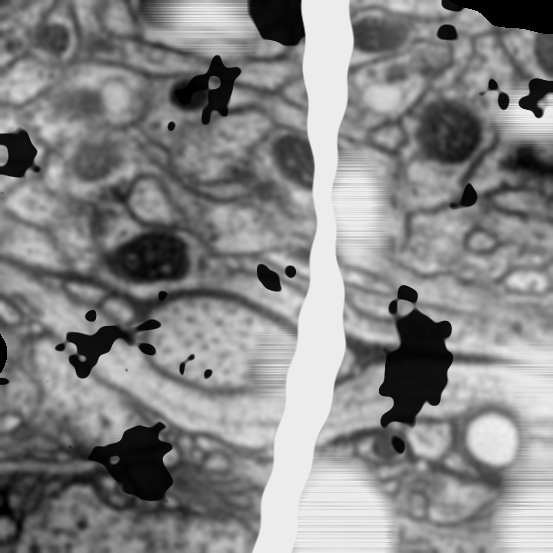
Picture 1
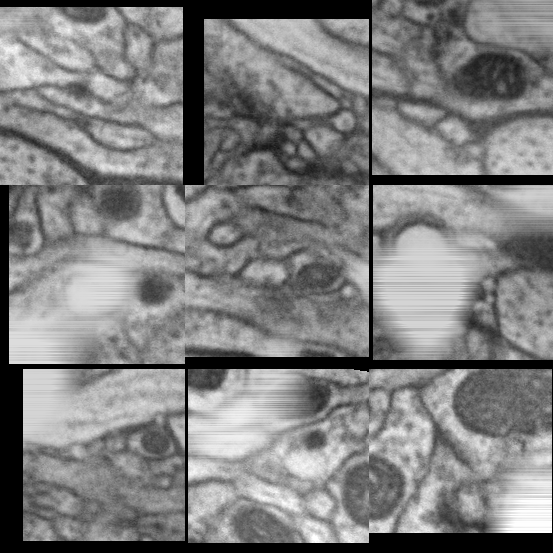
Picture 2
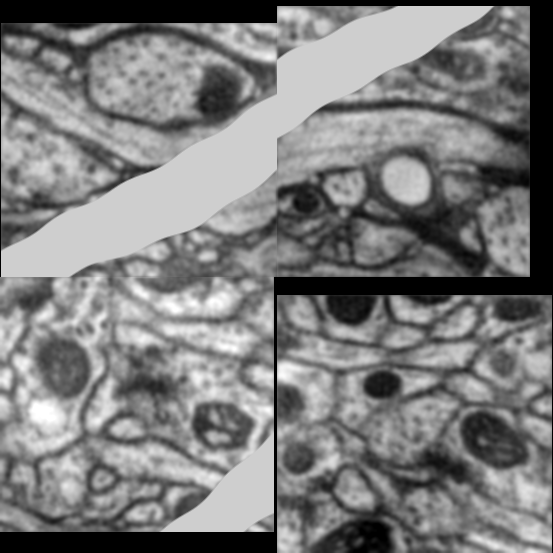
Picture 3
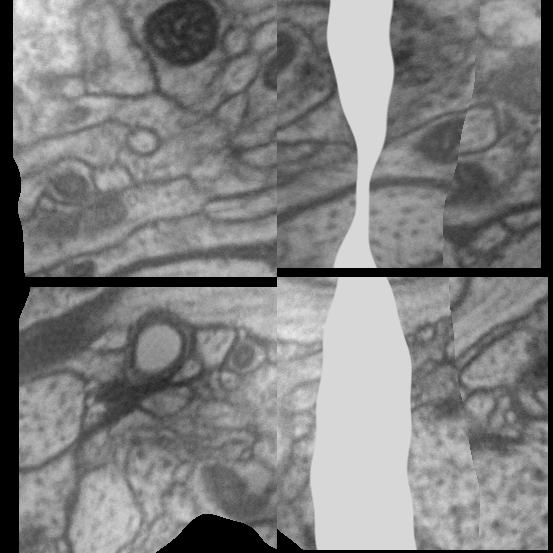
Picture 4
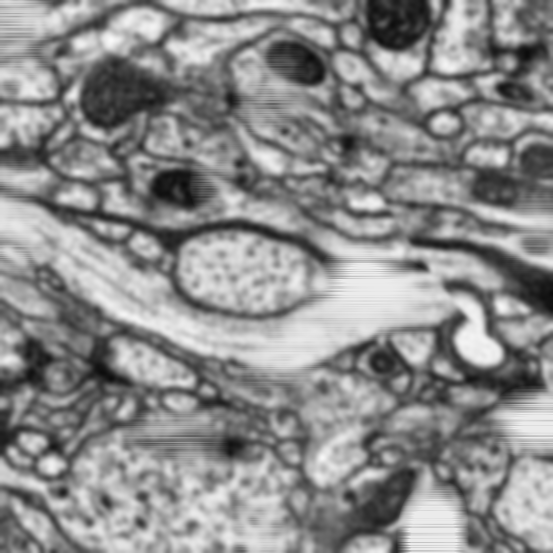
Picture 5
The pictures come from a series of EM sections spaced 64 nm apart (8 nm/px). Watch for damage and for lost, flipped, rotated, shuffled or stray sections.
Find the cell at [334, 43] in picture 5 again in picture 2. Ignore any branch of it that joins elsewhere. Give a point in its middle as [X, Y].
[254, 488]

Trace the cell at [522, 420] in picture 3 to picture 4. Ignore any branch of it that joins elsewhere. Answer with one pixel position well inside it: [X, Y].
[237, 73]

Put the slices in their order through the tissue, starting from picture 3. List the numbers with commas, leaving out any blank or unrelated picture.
3, 1, 2, 4, 5

